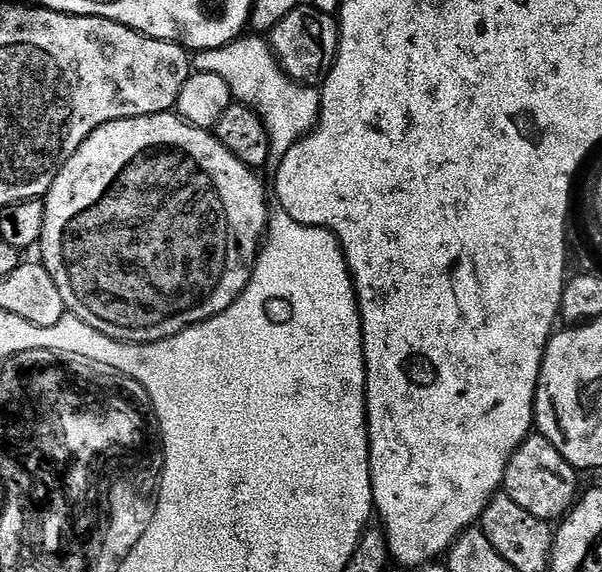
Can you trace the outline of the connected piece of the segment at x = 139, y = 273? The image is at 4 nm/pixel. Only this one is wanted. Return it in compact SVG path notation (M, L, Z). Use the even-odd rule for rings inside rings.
M168 112L165 114L154 114L153 116L145 116L144 118L126 118L125 120L117 120L105 124L101 128L97 128L88 136L81 144L81 148L77 148L77 152L71 159L60 168L56 174L53 184L49 188L49 192L45 196L43 207L45 208L45 224L43 231L39 237L38 249L43 250L43 258L41 257L41 265L47 269L49 276L53 276L53 284L57 284L57 288L61 292L61 300L65 300L68 311L74 317L80 318L85 324L89 324L89 328L97 328L97 332L101 332L105 336L109 336L118 342L160 342L169 336L173 336L182 330L188 330L193 324L209 320L213 316L217 316L221 312L225 312L229 308L229 304L233 304L237 300L237 296L249 284L251 273L255 267L255 260L259 256L259 247L264 241L267 232L267 220L269 217L269 209L267 210L267 198L269 202L269 194L263 191L263 182L258 178L256 171L252 167L246 166L241 160L237 160L237 156L233 156L233 152L229 152L229 148L225 148L219 143L214 133L202 130L196 126L191 126L179 117L178 113Z

